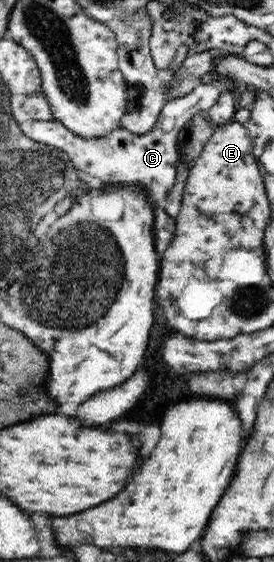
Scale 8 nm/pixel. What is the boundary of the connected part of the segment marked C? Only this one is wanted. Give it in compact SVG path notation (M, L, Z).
M216 75L208 77L208 80L196 85L189 95L168 101L161 109L155 127L151 131L147 131L145 135L133 135L130 131L117 127L105 137L83 139L71 133L62 123L55 120L31 119L20 123L20 127L24 134L29 136L29 139L65 152L77 170L87 172L90 176L99 178L106 184L141 184L143 188L147 188L147 196L155 202L155 207L163 207L165 197L175 183L180 149L176 145L176 141L180 129L189 124L196 113L207 112L217 103L218 98L224 92L231 89L232 84L229 81L224 81Z

